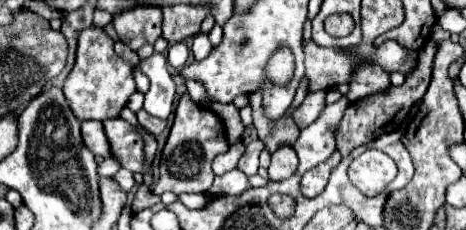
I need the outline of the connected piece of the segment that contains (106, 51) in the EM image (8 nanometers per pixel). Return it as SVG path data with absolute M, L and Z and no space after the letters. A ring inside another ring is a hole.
M84 29L78 39L76 65L64 83L64 97L70 103L74 117L78 121L114 119L134 91L136 83L132 79L132 67L114 53L114 41L102 29Z

